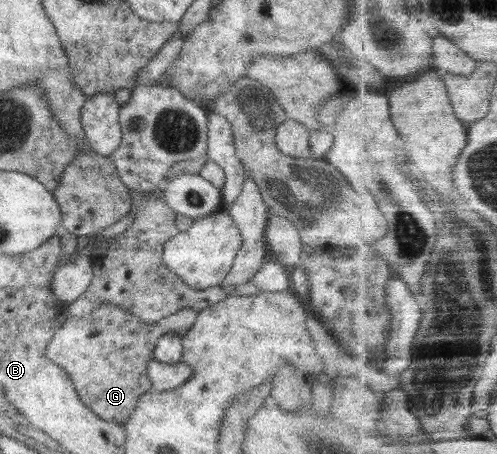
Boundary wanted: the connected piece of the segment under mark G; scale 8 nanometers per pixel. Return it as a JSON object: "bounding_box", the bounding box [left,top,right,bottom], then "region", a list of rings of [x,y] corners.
{"bounding_box":[46,303,197,425],"region":[[[100,303],[85,317],[69,314],[63,325],[55,330],[46,356],[67,372],[79,399],[96,416],[118,425],[125,424],[140,396],[153,390],[146,369],[148,361],[154,359],[153,350],[158,339],[169,333],[182,337],[197,316],[194,309],[183,308],[156,323],[145,323],[118,305]]]}

